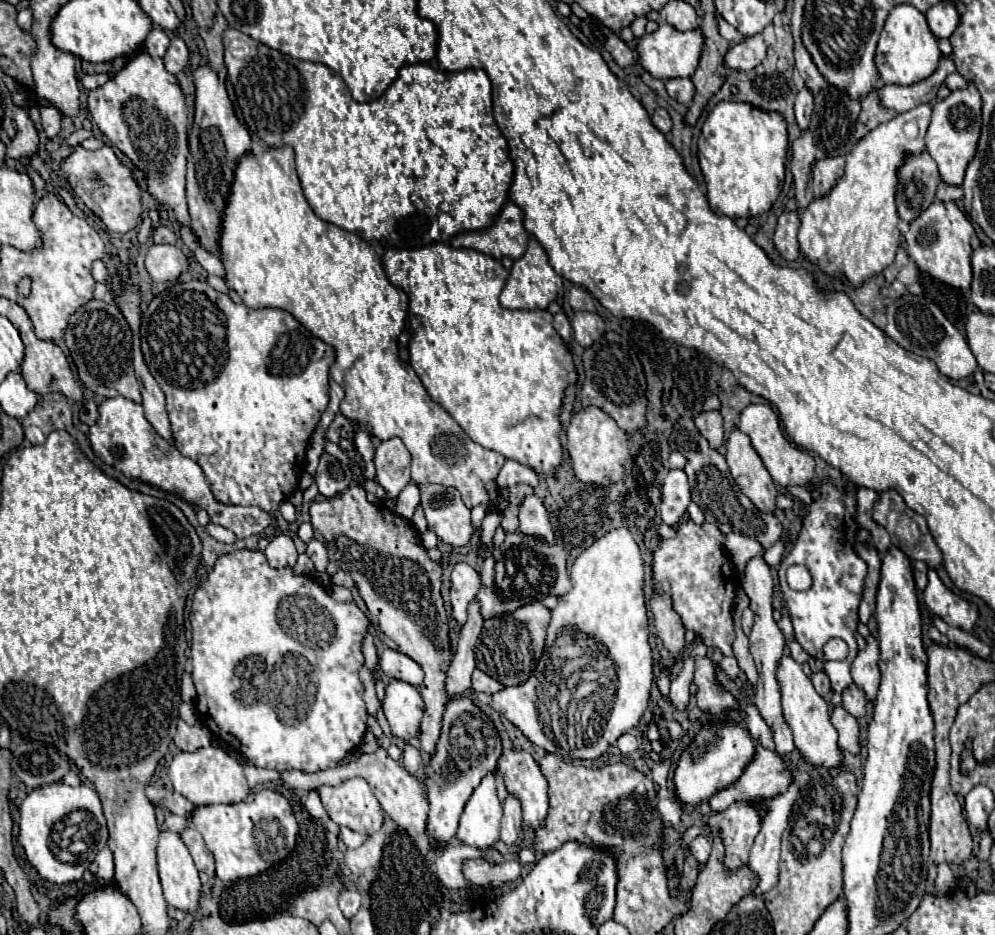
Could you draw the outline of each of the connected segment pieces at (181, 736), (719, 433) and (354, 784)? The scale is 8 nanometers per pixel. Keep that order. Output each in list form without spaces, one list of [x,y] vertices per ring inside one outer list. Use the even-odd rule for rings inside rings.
[[[178,719],[178,729],[174,735],[174,743],[180,751],[196,751],[200,747],[210,745],[210,731],[204,723],[186,725],[182,719]]]
[[[702,411],[694,417],[694,423],[698,431],[708,439],[708,443],[718,449],[724,441],[724,421],[720,411]]]
[[[362,777],[348,779],[338,787],[320,785],[316,791],[324,801],[324,809],[328,811],[330,819],[338,825],[350,827],[352,831],[364,835],[382,827],[384,811],[374,797],[374,791]]]

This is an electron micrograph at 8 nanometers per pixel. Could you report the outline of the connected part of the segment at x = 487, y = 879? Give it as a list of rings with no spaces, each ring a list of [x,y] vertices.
[[[478,857],[464,863],[464,877],[470,885],[490,885],[502,887],[510,881],[516,881],[522,875],[522,865],[518,861],[502,861],[502,863],[488,863],[486,859]]]

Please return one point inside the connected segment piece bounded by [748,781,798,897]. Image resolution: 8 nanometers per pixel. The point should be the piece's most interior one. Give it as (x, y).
(764, 857)

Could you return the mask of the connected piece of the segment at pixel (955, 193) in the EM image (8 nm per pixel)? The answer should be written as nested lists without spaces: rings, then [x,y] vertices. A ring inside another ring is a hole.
[[[940,183],[938,185],[938,193],[936,197],[940,201],[960,201],[962,199],[962,187],[952,187],[952,185],[946,185],[946,183]]]

